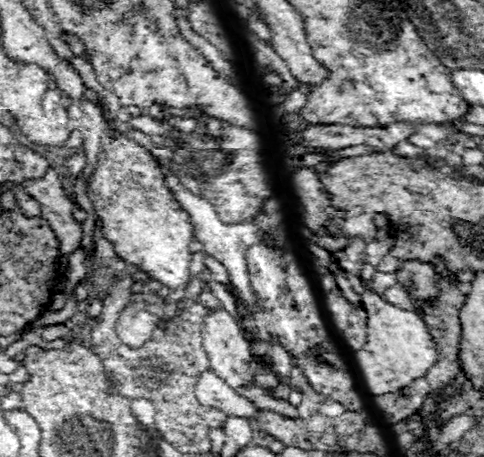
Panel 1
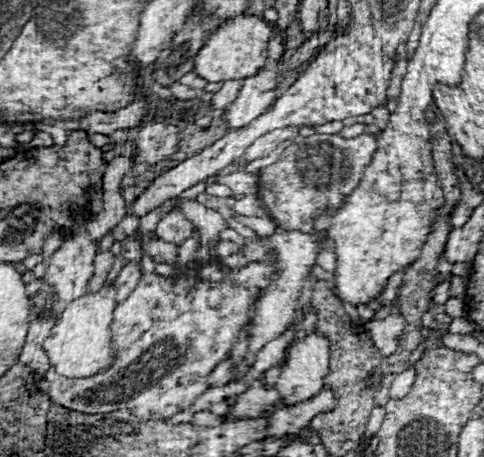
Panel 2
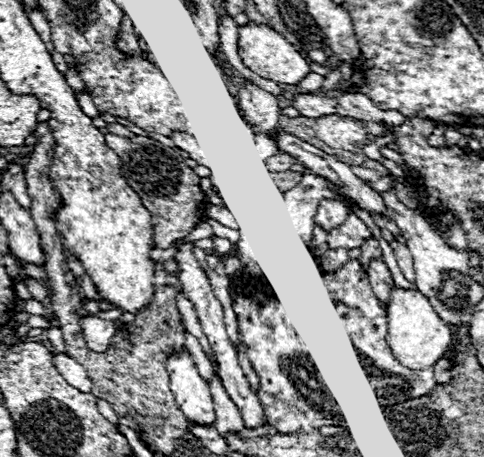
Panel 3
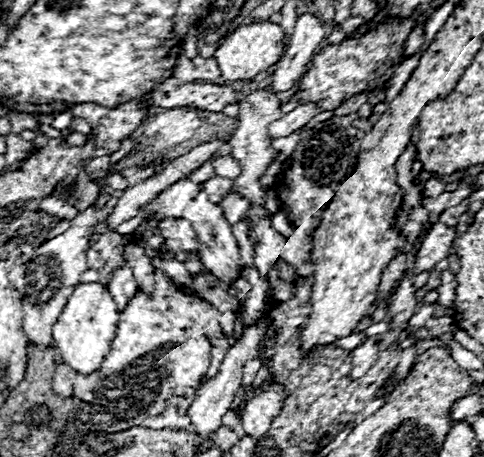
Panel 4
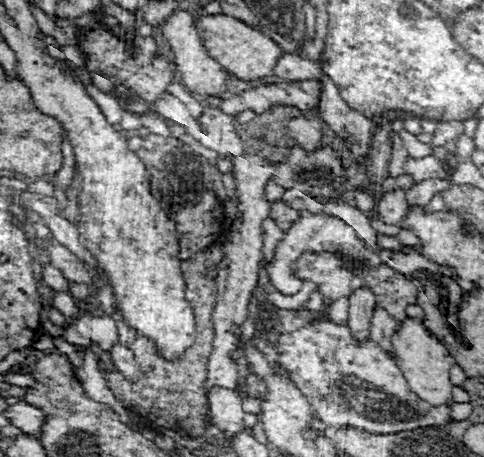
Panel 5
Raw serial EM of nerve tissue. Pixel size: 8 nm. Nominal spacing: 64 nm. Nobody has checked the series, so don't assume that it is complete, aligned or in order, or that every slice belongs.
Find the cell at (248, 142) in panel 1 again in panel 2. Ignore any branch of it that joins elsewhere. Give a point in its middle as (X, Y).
(263, 146)

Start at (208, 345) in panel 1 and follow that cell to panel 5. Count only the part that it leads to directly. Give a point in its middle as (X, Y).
(228, 413)

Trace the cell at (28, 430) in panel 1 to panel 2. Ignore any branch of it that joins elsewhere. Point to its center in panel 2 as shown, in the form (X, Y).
(474, 435)

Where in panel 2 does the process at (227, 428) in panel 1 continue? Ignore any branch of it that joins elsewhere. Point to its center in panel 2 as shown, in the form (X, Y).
(300, 453)

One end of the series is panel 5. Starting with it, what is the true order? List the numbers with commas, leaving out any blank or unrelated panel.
5, 4, 3, 2, 1

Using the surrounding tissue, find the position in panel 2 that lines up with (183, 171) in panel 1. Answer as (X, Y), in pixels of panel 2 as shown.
(345, 174)

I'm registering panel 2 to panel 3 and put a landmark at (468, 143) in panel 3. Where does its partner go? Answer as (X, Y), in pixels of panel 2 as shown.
(30, 142)

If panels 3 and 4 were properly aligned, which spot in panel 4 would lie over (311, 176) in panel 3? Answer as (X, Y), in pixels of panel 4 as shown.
(194, 185)

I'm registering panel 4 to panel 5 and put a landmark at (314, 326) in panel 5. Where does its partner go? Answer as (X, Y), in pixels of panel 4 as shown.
(196, 302)

